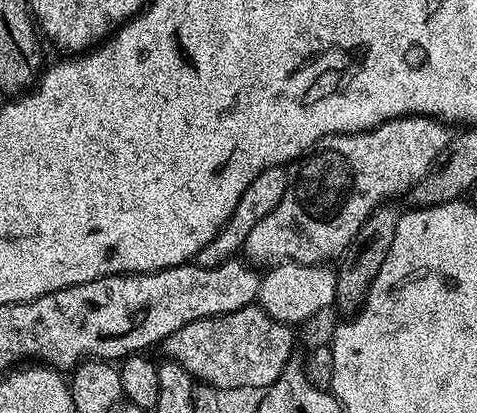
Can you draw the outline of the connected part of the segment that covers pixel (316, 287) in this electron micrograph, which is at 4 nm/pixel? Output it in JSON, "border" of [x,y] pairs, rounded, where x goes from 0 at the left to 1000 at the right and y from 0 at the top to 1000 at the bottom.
{"border":[[[587,634],[545,671],[539,738],[558,760],[572,765],[572,775],[618,794],[625,792],[625,780],[644,780],[650,770],[665,768],[675,751],[696,748],[702,741],[704,707],[706,661],[692,642]]]}

